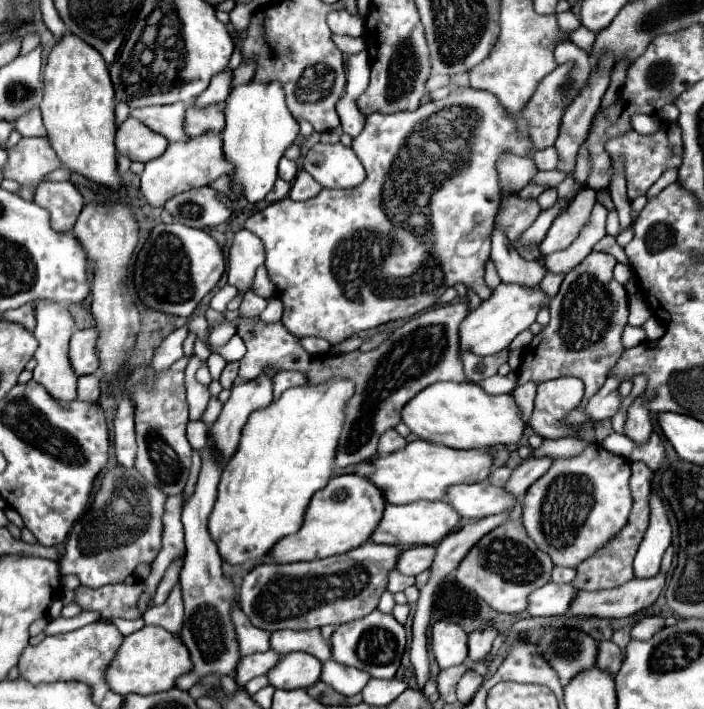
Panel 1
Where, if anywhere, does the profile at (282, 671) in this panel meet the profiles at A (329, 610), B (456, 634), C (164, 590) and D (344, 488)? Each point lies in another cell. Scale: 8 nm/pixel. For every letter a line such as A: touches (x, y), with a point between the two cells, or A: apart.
A: apart
B: apart
C: apart
D: apart

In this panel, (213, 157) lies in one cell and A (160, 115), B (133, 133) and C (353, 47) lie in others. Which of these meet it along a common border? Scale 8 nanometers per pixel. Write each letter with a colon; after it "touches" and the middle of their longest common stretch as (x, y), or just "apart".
A: touches (179, 141)
B: touches (158, 155)
C: apart

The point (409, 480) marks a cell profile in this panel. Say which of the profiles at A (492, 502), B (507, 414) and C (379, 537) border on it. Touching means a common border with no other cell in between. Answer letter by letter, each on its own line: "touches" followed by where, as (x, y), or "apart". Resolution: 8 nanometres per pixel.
A: touches (464, 483)
B: touches (452, 447)
C: touches (416, 501)

